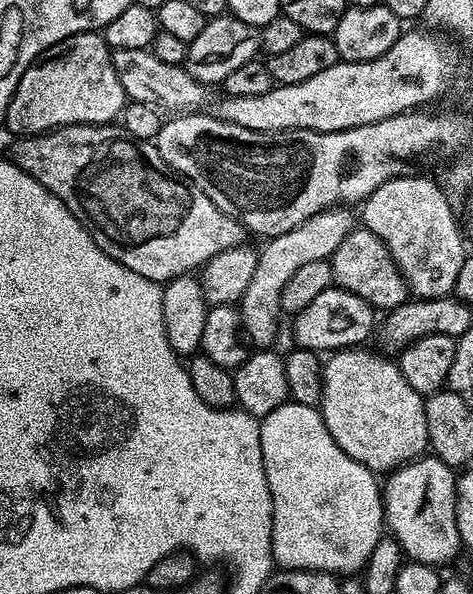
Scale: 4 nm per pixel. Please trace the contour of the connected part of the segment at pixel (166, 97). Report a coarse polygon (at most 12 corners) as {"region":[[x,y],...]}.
{"region":[[152,49],[113,51],[126,100],[201,109],[210,88]]}

